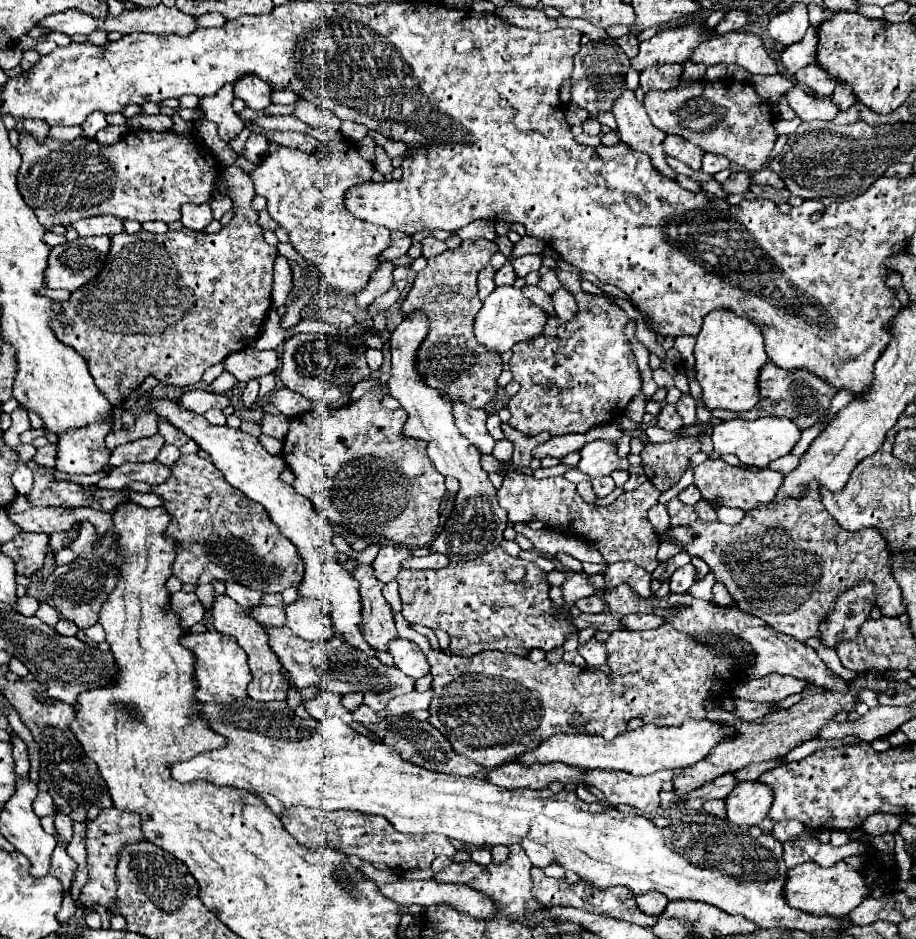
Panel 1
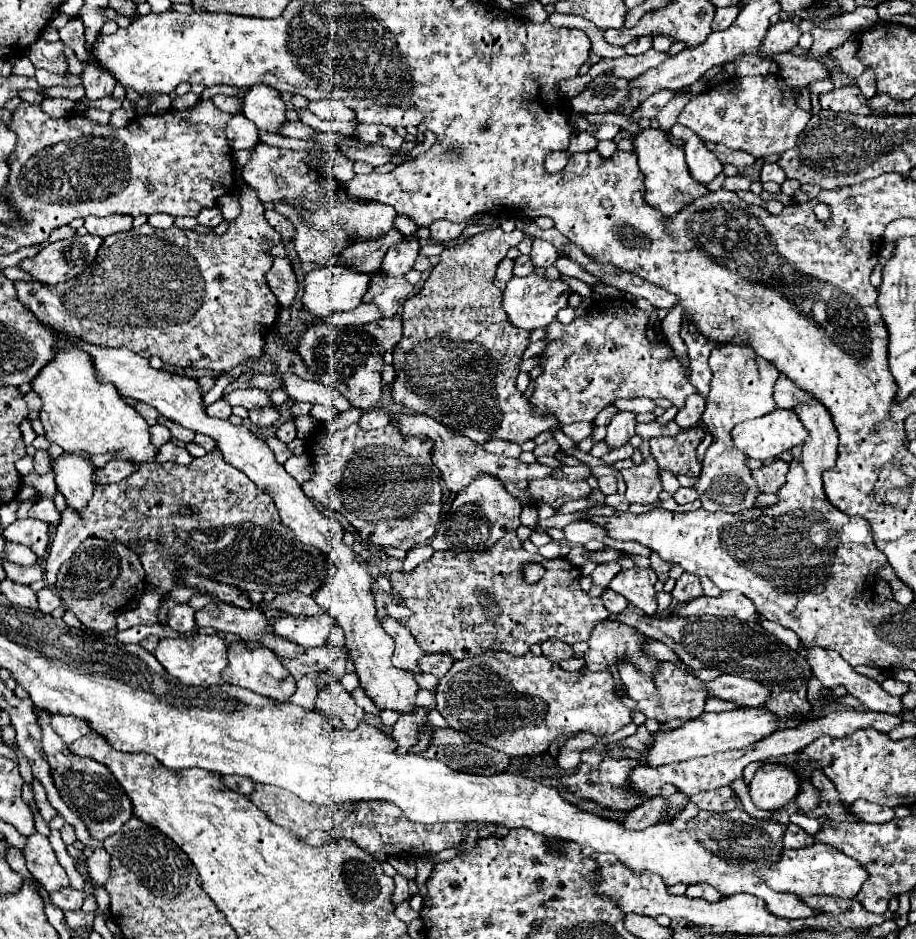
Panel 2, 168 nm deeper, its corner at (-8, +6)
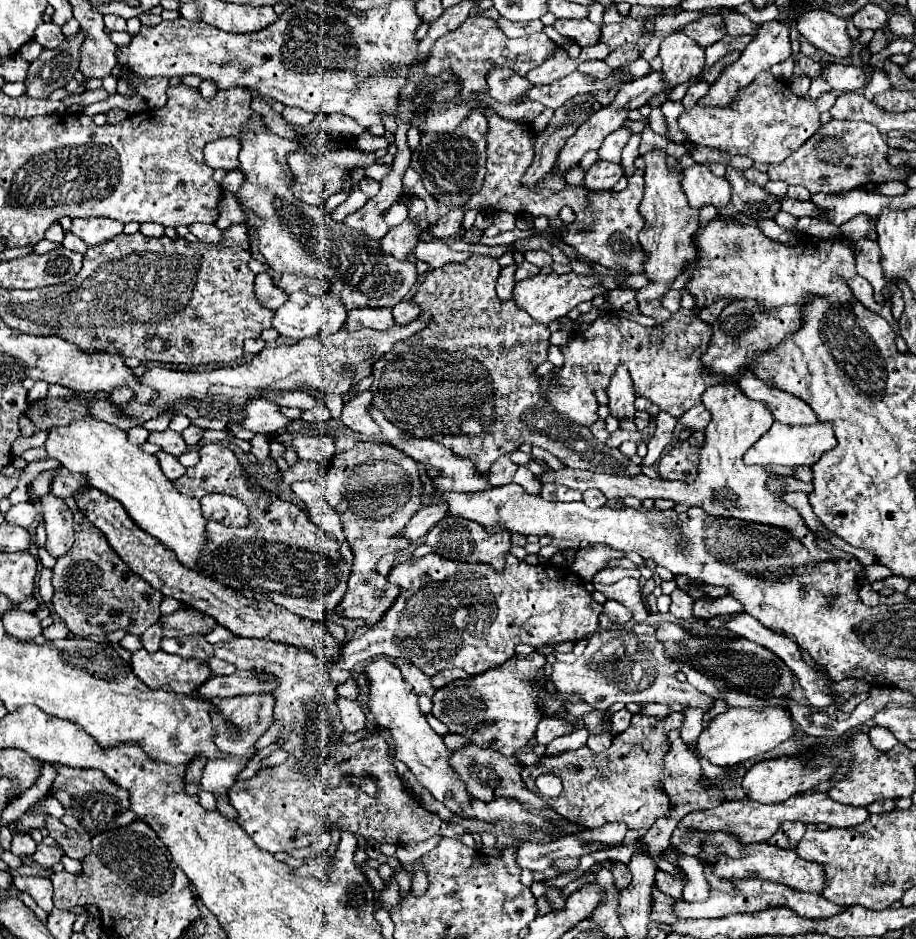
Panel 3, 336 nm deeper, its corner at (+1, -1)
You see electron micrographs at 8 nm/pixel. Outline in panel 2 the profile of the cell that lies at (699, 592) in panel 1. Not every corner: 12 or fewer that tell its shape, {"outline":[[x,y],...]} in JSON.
{"outline":[[724,591],[680,605],[676,615],[718,615],[760,623],[748,597]]}

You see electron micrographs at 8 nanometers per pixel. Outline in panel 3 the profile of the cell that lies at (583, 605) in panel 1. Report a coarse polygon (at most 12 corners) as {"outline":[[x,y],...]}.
{"outline":[[607,600],[599,616],[601,628],[615,628],[631,620],[619,602]]}

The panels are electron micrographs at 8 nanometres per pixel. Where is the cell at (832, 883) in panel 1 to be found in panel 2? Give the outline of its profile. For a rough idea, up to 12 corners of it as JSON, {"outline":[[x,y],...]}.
{"outline":[[824,843],[758,875],[782,893],[852,899],[864,867]]}

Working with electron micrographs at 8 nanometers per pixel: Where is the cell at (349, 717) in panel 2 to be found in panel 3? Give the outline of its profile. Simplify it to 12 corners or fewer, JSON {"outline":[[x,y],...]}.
{"outline":[[337,698],[345,732],[365,728],[359,702]]}

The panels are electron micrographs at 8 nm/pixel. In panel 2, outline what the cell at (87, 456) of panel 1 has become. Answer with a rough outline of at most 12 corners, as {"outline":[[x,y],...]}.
{"outline":[[84,455],[54,461],[66,507],[82,511],[92,499],[92,465]]}

